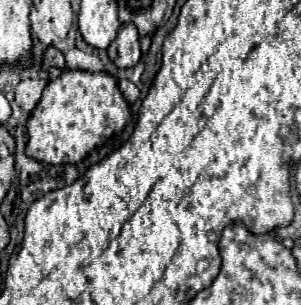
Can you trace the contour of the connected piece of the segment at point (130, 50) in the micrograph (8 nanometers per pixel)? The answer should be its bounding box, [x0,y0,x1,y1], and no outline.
[108,24,140,68]

